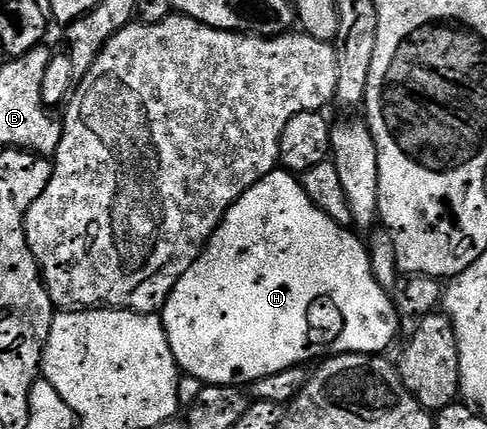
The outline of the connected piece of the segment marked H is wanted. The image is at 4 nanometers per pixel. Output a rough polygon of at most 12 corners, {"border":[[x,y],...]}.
{"border":[[278,167],[160,310],[182,374],[381,355],[364,240]]}

